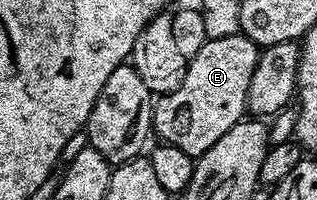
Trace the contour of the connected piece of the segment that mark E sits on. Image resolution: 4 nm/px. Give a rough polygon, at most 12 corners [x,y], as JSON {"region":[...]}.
{"region":[[207,40],[153,135],[204,155],[247,115],[259,45]]}

